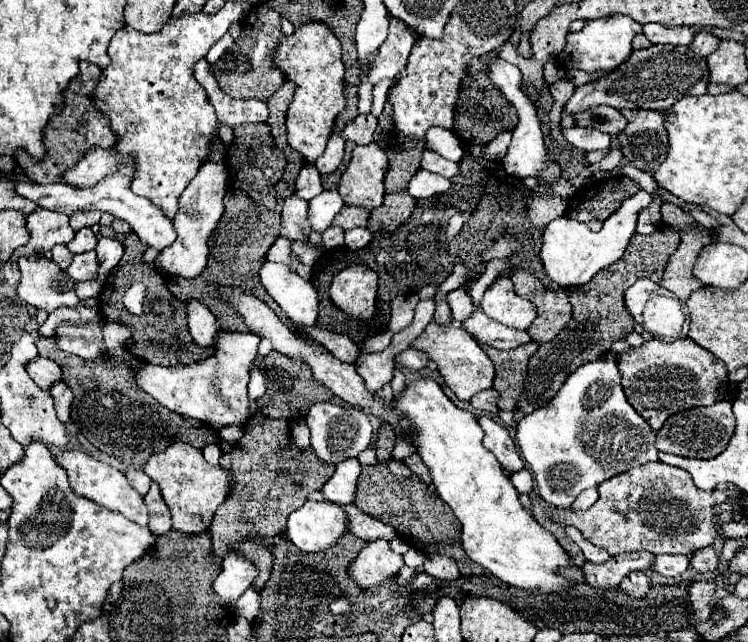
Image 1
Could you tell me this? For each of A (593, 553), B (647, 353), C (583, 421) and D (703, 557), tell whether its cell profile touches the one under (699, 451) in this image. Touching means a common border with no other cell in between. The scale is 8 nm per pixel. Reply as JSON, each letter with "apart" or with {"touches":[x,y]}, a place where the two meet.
{"A":"apart","B":{"touches":[688,408]},"C":{"touches":[654,443]},"D":"apart"}

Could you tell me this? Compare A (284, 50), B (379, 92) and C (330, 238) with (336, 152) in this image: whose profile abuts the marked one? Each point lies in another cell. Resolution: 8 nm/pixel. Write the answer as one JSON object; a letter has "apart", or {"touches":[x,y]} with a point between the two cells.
{"A":{"touches":[324,147]},"B":"apart","C":"apart"}

